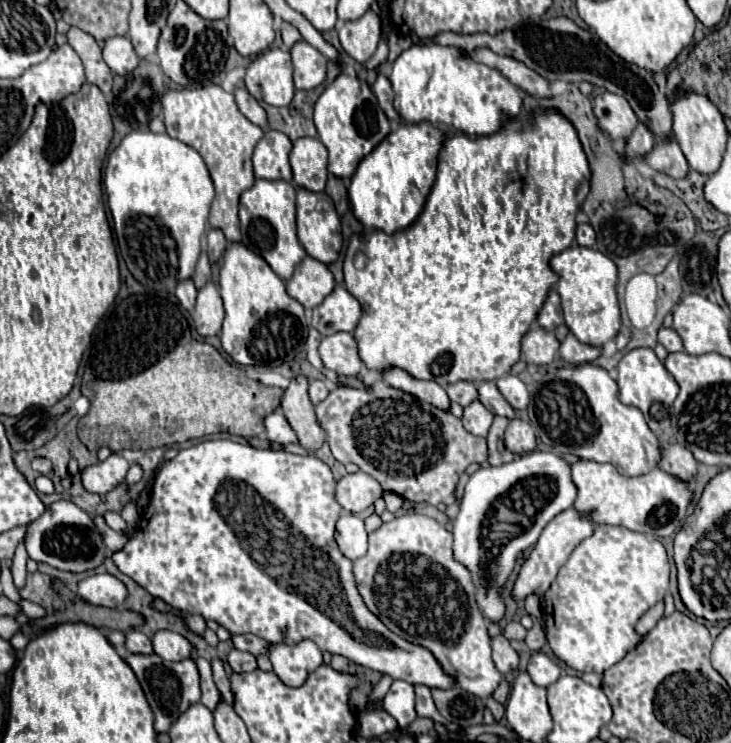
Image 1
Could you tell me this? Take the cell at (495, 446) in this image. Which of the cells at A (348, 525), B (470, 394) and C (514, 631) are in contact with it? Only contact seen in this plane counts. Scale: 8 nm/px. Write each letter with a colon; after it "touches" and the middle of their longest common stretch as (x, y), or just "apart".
A: apart
B: apart
C: apart

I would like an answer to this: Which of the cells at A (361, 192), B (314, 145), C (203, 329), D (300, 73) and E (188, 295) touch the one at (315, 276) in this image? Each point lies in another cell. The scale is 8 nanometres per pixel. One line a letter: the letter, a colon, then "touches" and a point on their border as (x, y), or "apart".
A: apart
B: apart
C: apart
D: apart
E: apart

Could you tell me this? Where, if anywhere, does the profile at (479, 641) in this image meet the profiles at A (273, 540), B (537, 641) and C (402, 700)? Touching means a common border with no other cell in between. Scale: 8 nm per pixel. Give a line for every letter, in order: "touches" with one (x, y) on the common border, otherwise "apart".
A: touches (395, 632)
B: apart
C: apart

